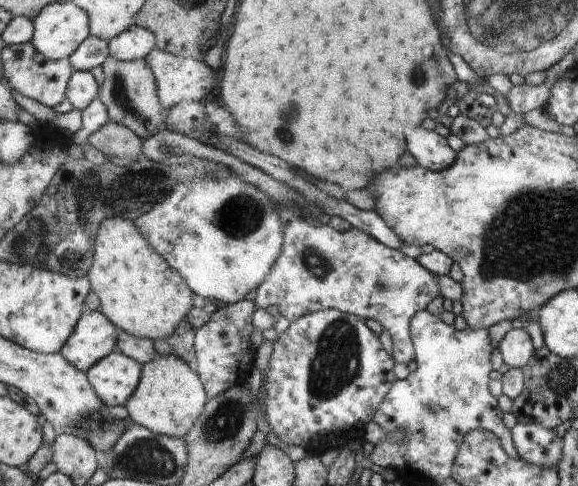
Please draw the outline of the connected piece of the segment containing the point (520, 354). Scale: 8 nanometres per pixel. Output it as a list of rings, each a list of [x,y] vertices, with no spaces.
[[[519,325],[512,327],[497,346],[503,362],[511,368],[523,368],[534,353],[532,340]]]

